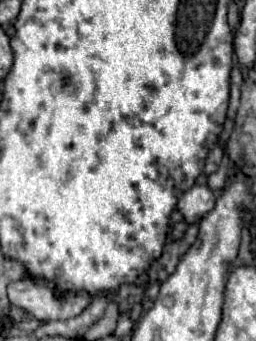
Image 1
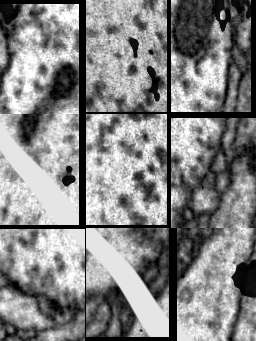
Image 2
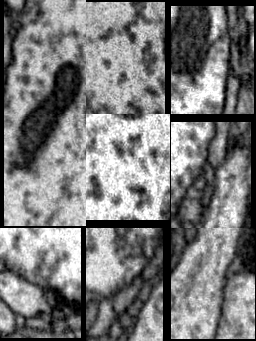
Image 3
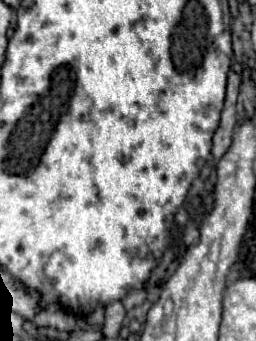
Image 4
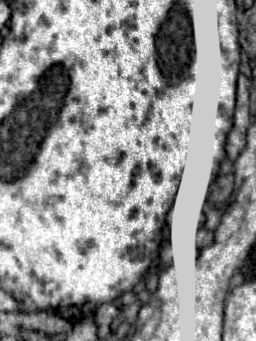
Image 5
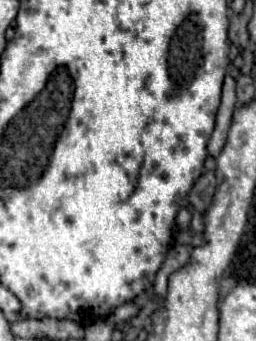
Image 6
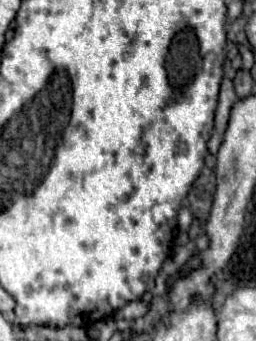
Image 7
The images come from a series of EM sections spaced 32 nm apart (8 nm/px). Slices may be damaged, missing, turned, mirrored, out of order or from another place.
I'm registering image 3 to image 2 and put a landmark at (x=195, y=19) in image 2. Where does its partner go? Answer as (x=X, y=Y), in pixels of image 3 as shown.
(x=192, y=31)

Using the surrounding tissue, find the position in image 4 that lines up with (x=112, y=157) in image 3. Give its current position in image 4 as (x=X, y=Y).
(x=113, y=165)

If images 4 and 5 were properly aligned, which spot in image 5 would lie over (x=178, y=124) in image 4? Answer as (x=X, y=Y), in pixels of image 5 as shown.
(x=172, y=124)

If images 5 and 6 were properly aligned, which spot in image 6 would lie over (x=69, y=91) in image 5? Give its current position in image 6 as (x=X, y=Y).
(x=76, y=91)

